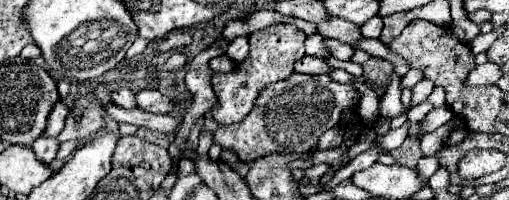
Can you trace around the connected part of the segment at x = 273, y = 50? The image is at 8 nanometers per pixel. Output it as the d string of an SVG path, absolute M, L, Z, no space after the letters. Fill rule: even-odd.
M272 25L248 35L250 53L242 63L228 73L212 75L212 89L218 97L218 107L212 109L212 119L218 125L230 125L242 121L254 107L260 91L276 81L284 81L294 73L294 63L304 57L306 35L296 25Z

